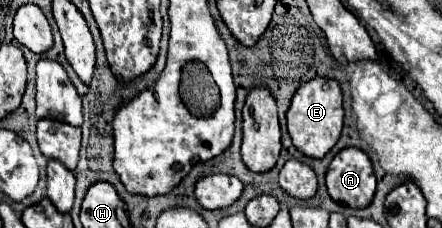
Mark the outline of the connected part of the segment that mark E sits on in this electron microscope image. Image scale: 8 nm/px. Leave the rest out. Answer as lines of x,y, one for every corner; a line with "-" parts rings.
316,77
308,81
308,85
302,85
296,91
296,97
292,97
290,109
286,113
286,127
292,137
292,145
304,153
306,157
322,159
338,141
340,131
342,131
342,119
344,119
344,109
342,109
342,91
340,85
334,79
322,79

